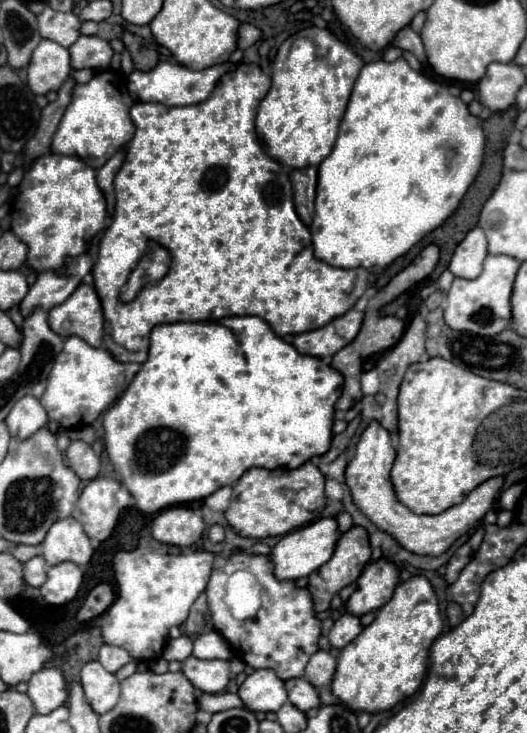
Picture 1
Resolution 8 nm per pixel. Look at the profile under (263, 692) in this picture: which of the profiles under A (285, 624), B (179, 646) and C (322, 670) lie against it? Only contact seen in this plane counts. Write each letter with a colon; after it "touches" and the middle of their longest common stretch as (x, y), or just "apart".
A: touches (273, 670)
B: apart
C: apart

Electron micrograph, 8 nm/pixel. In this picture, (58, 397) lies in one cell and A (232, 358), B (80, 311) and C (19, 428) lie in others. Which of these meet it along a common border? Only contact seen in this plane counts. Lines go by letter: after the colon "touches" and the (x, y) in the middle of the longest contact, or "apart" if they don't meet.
A: touches (116, 400)
B: touches (84, 340)
C: touches (45, 409)

